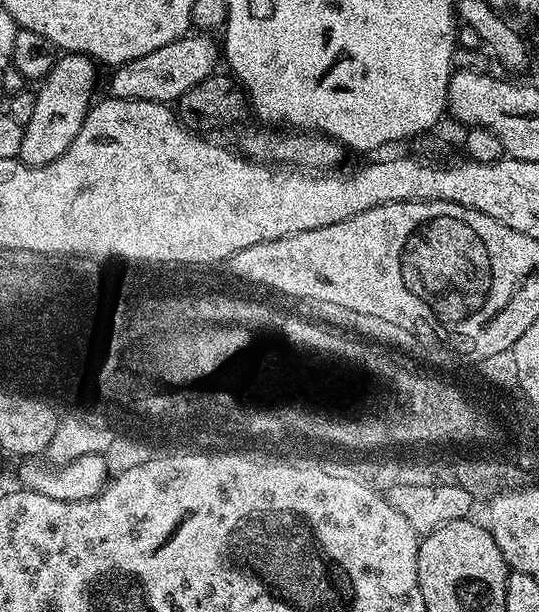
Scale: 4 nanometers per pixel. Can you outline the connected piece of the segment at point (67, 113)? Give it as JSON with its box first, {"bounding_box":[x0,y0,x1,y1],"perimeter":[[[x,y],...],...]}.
{"bounding_box":[19,53,98,167],"perimeter":[[[65,53],[56,60],[49,74],[40,80],[36,88],[35,110],[31,113],[31,121],[23,124],[25,132],[19,156],[22,163],[28,167],[47,165],[63,154],[71,141],[75,141],[75,137],[79,137],[79,129],[83,129],[83,121],[94,102],[97,70],[98,64],[88,55]]]}

